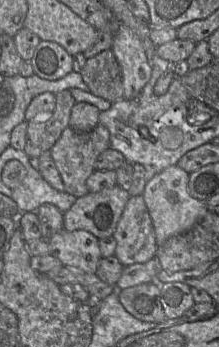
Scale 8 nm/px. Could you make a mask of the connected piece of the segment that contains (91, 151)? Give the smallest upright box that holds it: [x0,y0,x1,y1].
[50,123,110,198]

